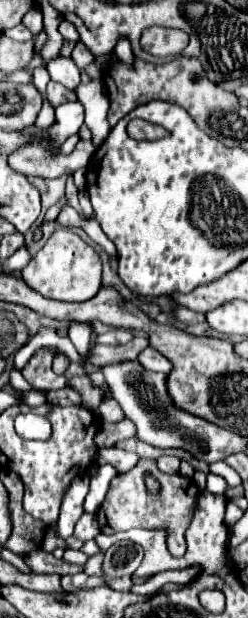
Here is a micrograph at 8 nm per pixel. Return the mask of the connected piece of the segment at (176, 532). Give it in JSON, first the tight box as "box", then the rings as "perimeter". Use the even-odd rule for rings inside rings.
{"box":[97,460,199,557],"perimeter":[[[139,460],[139,464],[125,472],[119,474],[111,480],[107,496],[97,512],[99,524],[105,532],[123,532],[123,530],[131,530],[131,528],[169,528],[171,530],[171,540],[167,542],[169,552],[174,557],[181,557],[186,552],[186,540],[183,538],[183,532],[189,524],[193,506],[197,502],[199,496],[199,488],[191,478],[179,476],[179,474],[163,474],[157,470],[157,462],[155,460]],[[145,474],[153,474],[153,478],[157,478],[159,482],[159,492],[151,494],[145,486]]]}

